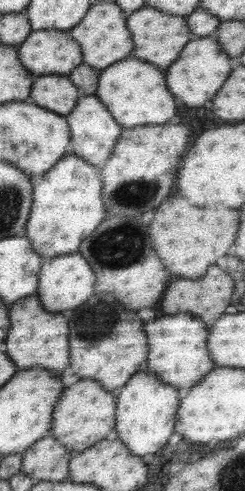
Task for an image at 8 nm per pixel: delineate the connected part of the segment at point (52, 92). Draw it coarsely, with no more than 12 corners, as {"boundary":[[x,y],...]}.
{"boundary":[[68,76],[34,81],[26,103],[65,116],[81,93]]}

